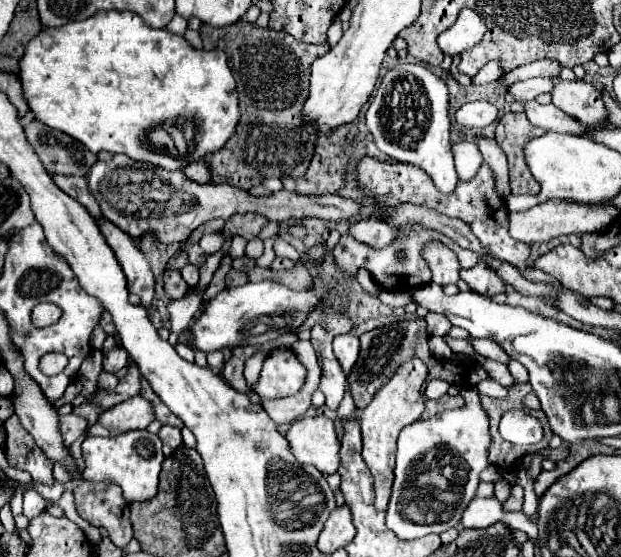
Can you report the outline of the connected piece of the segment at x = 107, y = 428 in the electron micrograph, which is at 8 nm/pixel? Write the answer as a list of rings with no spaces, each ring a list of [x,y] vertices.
[[[140,395],[110,407],[108,411],[104,411],[98,419],[98,423],[94,423],[92,427],[86,429],[86,433],[82,437],[78,437],[78,441],[82,443],[86,439],[86,435],[120,435],[126,431],[134,431],[134,429],[146,429],[150,423],[154,421],[154,411],[152,405],[142,399]]]

